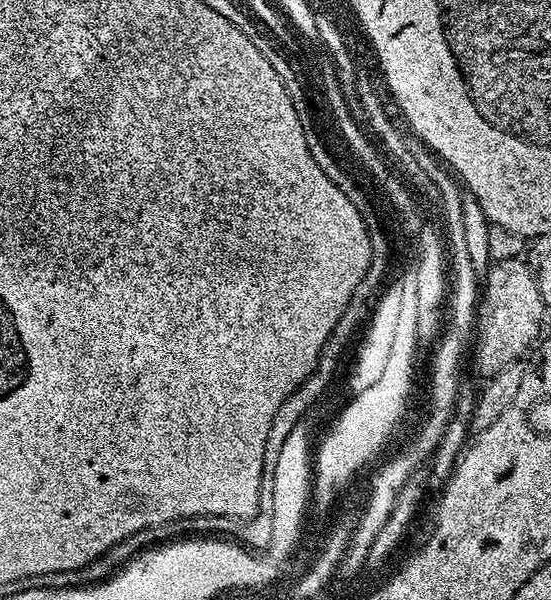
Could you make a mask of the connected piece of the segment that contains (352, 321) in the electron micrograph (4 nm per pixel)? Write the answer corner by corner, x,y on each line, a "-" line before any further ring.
314,127
308,131
306,135
306,145
312,143
312,150
310,154
314,156
314,161
318,161
318,165
322,168
322,173
326,173
326,177
330,177
330,181
334,181
334,185
338,185
338,189
342,189
342,193
346,193
346,197
350,197
354,209
358,209
358,213
362,213
362,221
368,230
370,237
370,245
372,246
372,260
366,269
366,277
362,277
362,281
358,281
360,286
360,295
356,295
356,303
352,305
352,311
347,311
348,315
342,313
344,323
338,321
340,324
340,335
336,339
336,343
332,343
332,347
324,347
324,353
321,355
320,360
316,362
316,370
313,371
310,377
306,377
306,381
298,389
294,389
294,393
290,393
290,397
286,397
286,401
282,401
282,405
278,409
278,413
272,422
270,429
270,437
266,441
266,453
264,454
264,464
262,465
262,485
260,486
260,509
256,512
255,517
252,519
252,548
253,552
259,553
266,550
270,545
270,537
272,536
274,526
274,499
276,493
276,483
274,479
275,466
278,462
278,453
282,450
282,445
285,444
286,437
289,436
290,431
296,425
301,423
305,418
304,414
323,397
328,391
328,386
332,383
332,378
336,375
336,370
340,367
340,362
346,358
346,351
340,348
340,343
349,346
351,335
356,330
363,328
369,322
370,312
374,307
374,300
381,294
382,288
385,286
384,274
388,271
388,239
384,236
384,231
380,228
382,223
381,216
376,211
369,211
368,205
361,199
360,192
356,191
348,179
344,177
338,170
336,158
329,151
329,147
324,142
321,132
318,130
315,135
312,132
317,128

